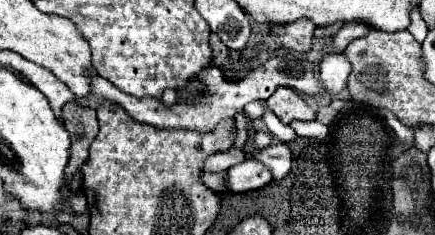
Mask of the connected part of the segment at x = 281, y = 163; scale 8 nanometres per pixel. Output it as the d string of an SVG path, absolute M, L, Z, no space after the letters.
M277 144L277 146L269 146L261 152L255 150L249 158L255 158L255 160L263 162L273 172L273 178L281 180L291 168L293 154L291 154L291 148L287 144Z

